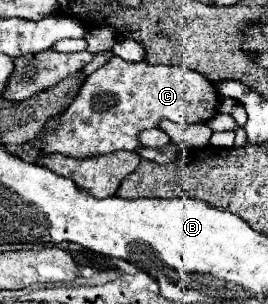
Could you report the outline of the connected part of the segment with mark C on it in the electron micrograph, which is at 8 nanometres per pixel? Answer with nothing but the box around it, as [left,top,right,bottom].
[36,56,220,158]

